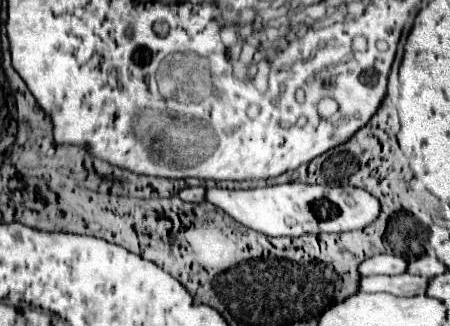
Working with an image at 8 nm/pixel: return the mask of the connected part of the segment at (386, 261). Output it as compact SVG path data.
M378 254L378 256L372 256L372 258L364 260L358 266L358 272L360 272L360 276L372 276L372 274L388 274L388 276L392 276L392 274L406 272L406 262L400 256Z

